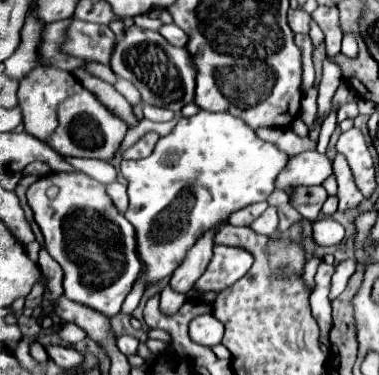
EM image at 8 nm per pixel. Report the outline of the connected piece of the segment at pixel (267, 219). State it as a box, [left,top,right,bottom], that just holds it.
[249,207,279,237]

